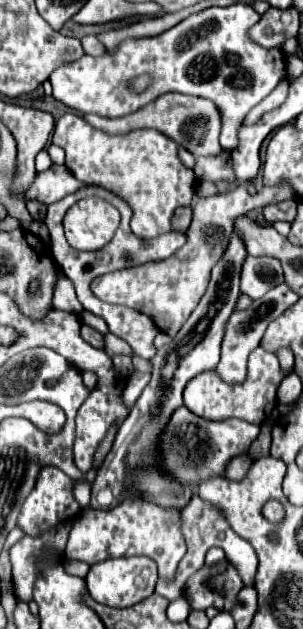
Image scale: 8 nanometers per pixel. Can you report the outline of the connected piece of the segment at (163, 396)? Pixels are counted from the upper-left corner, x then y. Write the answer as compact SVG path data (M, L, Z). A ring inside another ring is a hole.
M233 234L221 260L213 266L207 292L203 294L199 306L189 316L189 320L183 324L179 334L175 338L171 338L163 332L157 334L155 348L159 348L159 350L157 350L155 358L151 360L151 364L153 364L151 382L147 384L147 388L143 390L143 394L135 402L133 410L129 412L129 416L125 418L125 422L117 430L113 448L105 456L105 460L99 468L99 474L91 486L91 508L115 508L127 496L129 498L143 496L143 500L155 502L157 506L163 506L163 508L175 508L175 510L185 508L189 504L189 500L193 496L193 488L179 484L171 474L165 472L165 468L161 464L161 438L165 434L167 422L171 420L171 414L179 406L183 406L185 384L191 378L195 378L197 374L201 374L205 370L213 370L219 364L223 328L227 326L227 318L233 314L237 298L241 294L239 278L241 278L241 266L245 262L245 258L247 258L247 250L243 248L243 238L239 238L239 234ZM101 490L111 490L111 494L113 494L111 504L101 506L97 502L97 496Z

